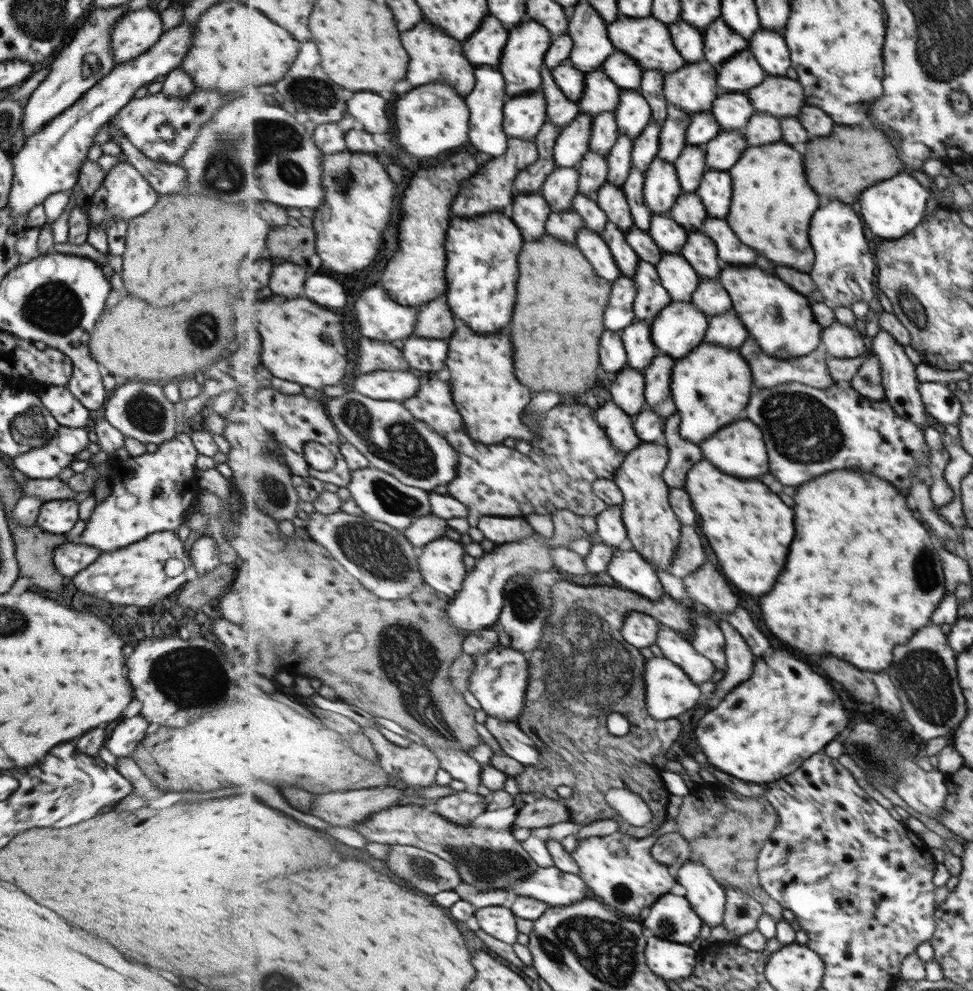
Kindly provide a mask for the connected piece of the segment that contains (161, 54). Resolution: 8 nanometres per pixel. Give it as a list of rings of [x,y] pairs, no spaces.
[[[181,21],[178,25],[162,31],[161,36],[151,48],[148,48],[142,55],[136,56],[133,60],[114,64],[113,68],[103,78],[100,78],[100,82],[90,86],[71,106],[65,108],[61,114],[51,117],[51,120],[45,122],[37,132],[30,134],[24,142],[21,142],[17,150],[11,155],[13,176],[11,187],[9,187],[9,195],[7,195],[7,203],[5,204],[9,208],[9,218],[13,222],[15,222],[15,218],[27,216],[33,206],[41,206],[50,194],[72,190],[77,181],[81,163],[86,160],[87,149],[93,144],[93,136],[97,129],[103,124],[107,124],[108,120],[131,100],[137,88],[147,86],[152,80],[155,80],[156,76],[165,76],[175,67],[180,66],[181,59],[190,47],[192,29],[193,24],[190,25]]]

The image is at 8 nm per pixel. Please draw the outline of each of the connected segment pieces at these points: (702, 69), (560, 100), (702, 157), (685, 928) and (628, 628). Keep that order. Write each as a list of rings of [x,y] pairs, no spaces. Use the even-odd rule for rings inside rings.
[[[707,59],[696,63],[687,62],[683,68],[666,75],[664,89],[667,100],[691,115],[711,111],[713,103],[722,93],[718,83],[718,74],[720,74],[720,68]]]
[[[547,65],[543,68],[544,90],[548,100],[548,120],[563,129],[580,115],[580,104],[572,101],[557,84],[552,69]]]
[[[687,145],[681,156],[674,162],[681,188],[685,194],[696,193],[700,188],[703,175],[709,170],[705,146]]]
[[[669,893],[649,908],[645,926],[655,937],[680,944],[691,944],[701,934],[704,920],[696,913],[689,899]]]
[[[630,612],[625,619],[622,634],[633,646],[645,648],[656,644],[662,623],[654,616],[642,612]]]

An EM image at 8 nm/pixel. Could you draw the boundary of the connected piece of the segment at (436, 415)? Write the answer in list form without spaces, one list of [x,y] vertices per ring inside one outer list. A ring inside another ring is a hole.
[[[437,373],[421,374],[421,390],[419,396],[412,396],[403,402],[405,406],[413,412],[419,420],[426,422],[434,428],[441,436],[444,436],[460,452],[461,476],[453,480],[453,484],[448,484],[447,494],[452,498],[461,500],[471,512],[467,516],[469,527],[477,527],[482,516],[498,517],[524,517],[527,514],[548,514],[553,518],[558,510],[571,510],[575,514],[582,516],[597,516],[608,505],[597,493],[594,492],[594,482],[607,478],[614,480],[617,470],[622,467],[626,459],[626,452],[617,448],[608,435],[608,432],[601,426],[596,419],[595,409],[589,408],[585,404],[565,403],[551,408],[546,412],[542,423],[537,426],[530,424],[530,429],[534,434],[531,442],[531,451],[528,455],[521,454],[519,450],[501,444],[483,444],[475,440],[466,429],[465,421],[453,402],[452,384],[445,382],[448,380],[447,374]]]

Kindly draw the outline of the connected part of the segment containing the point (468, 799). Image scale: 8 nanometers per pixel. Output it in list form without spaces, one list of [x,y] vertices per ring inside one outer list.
[[[470,789],[437,800],[436,812],[458,825],[469,826],[489,806],[485,796]]]

